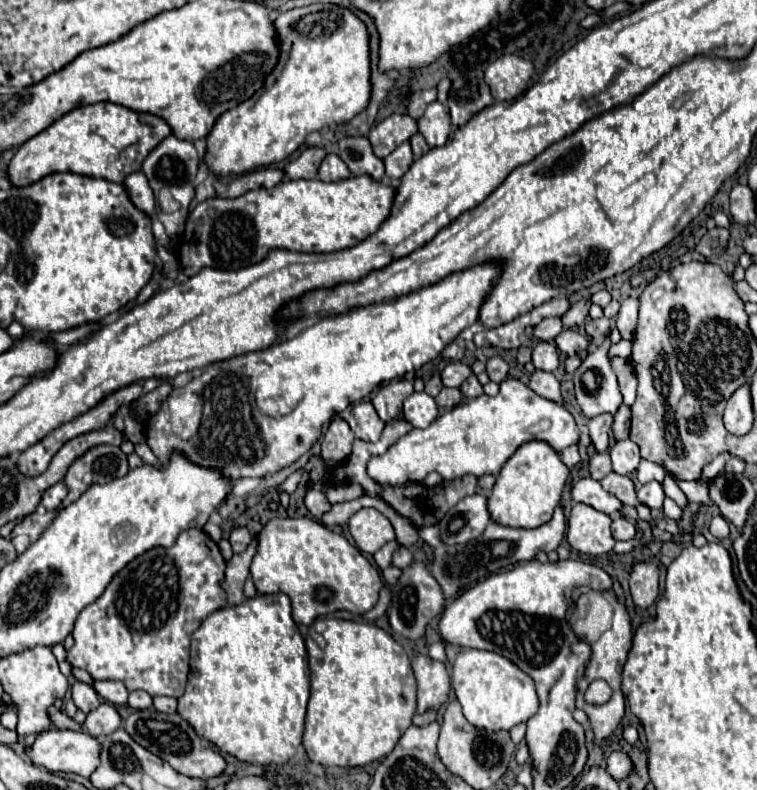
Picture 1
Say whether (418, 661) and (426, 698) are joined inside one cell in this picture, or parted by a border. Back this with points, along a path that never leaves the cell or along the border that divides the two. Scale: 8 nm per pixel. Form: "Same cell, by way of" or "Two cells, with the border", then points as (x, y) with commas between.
Same cell, by way of (423, 680)

